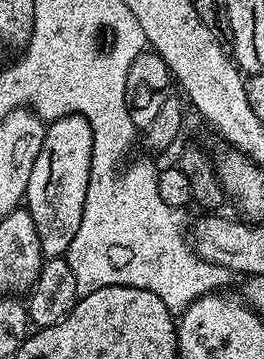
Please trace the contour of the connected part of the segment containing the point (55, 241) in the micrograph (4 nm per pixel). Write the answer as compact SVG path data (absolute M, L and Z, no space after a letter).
M68 115L64 119L53 120L46 128L44 145L40 145L36 165L32 165L32 177L28 177L28 189L24 200L24 207L30 211L36 223L36 230L40 237L40 249L46 257L65 256L66 250L72 245L72 237L76 237L76 229L80 229L91 165L92 129L88 121L79 115Z

